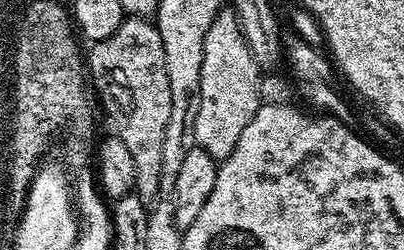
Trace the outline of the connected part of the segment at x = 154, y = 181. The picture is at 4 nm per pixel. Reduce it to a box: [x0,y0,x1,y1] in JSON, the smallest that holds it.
[87,16,171,207]

